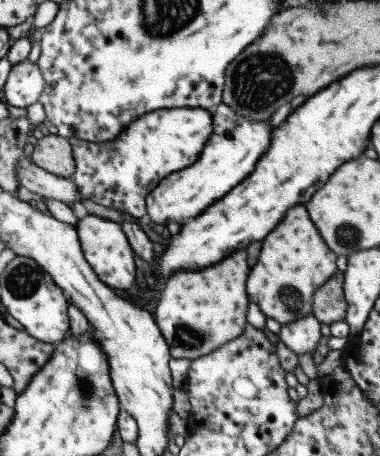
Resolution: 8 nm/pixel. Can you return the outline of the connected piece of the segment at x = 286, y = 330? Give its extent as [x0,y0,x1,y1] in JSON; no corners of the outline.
[278,313,320,355]

